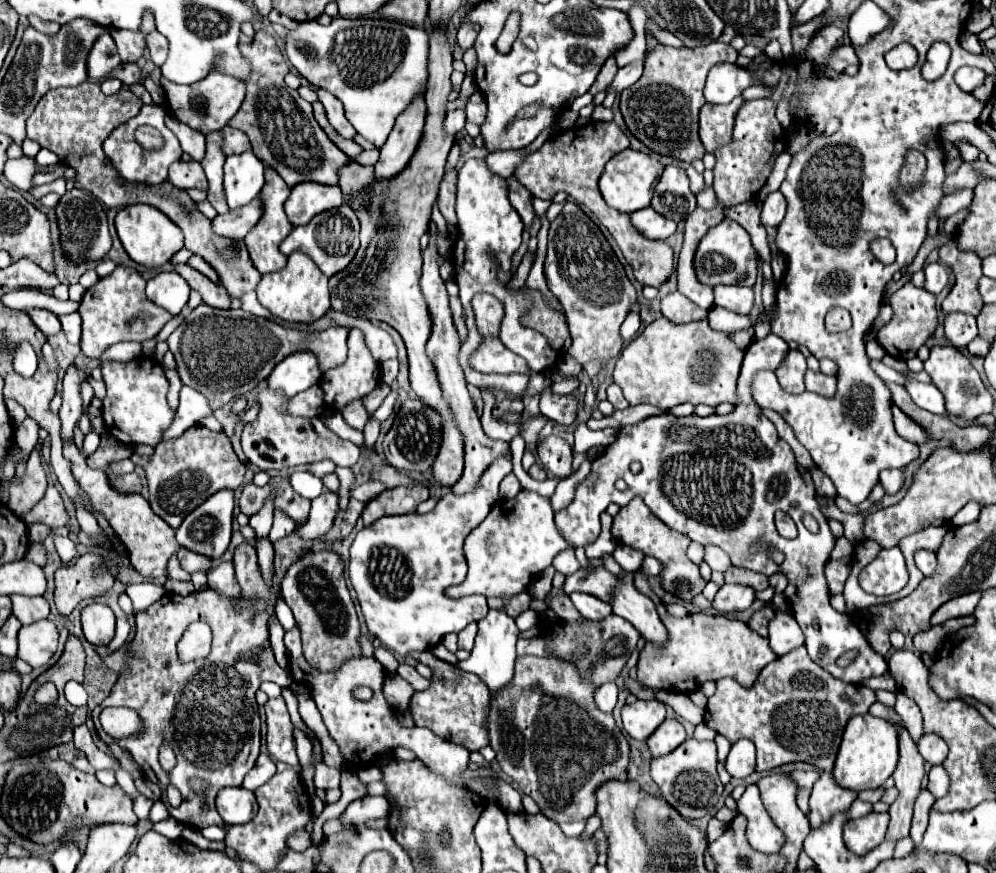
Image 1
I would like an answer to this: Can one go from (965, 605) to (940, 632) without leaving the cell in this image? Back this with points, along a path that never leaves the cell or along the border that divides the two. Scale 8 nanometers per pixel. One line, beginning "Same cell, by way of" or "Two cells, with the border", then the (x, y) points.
Two cells, with the border (932, 626), (943, 624), (945, 623), (945, 621), (948, 621), (949, 619), (956, 619), (959, 617), (974, 615)

